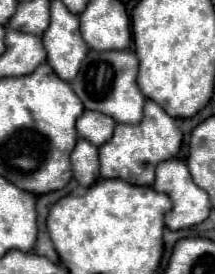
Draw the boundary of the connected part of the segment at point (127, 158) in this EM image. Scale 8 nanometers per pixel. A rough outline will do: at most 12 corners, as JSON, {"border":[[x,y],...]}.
{"border":[[157,102],[99,146],[101,178],[151,186],[181,128]]}

